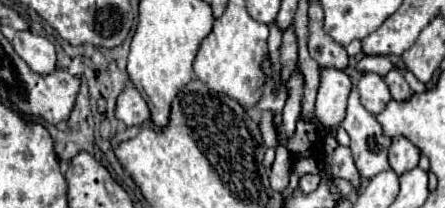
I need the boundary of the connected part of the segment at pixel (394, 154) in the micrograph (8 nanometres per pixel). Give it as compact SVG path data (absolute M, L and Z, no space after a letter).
M405 136L393 138L393 144L389 148L389 164L399 176L413 170L419 164L419 156L421 156L419 148L411 144Z

